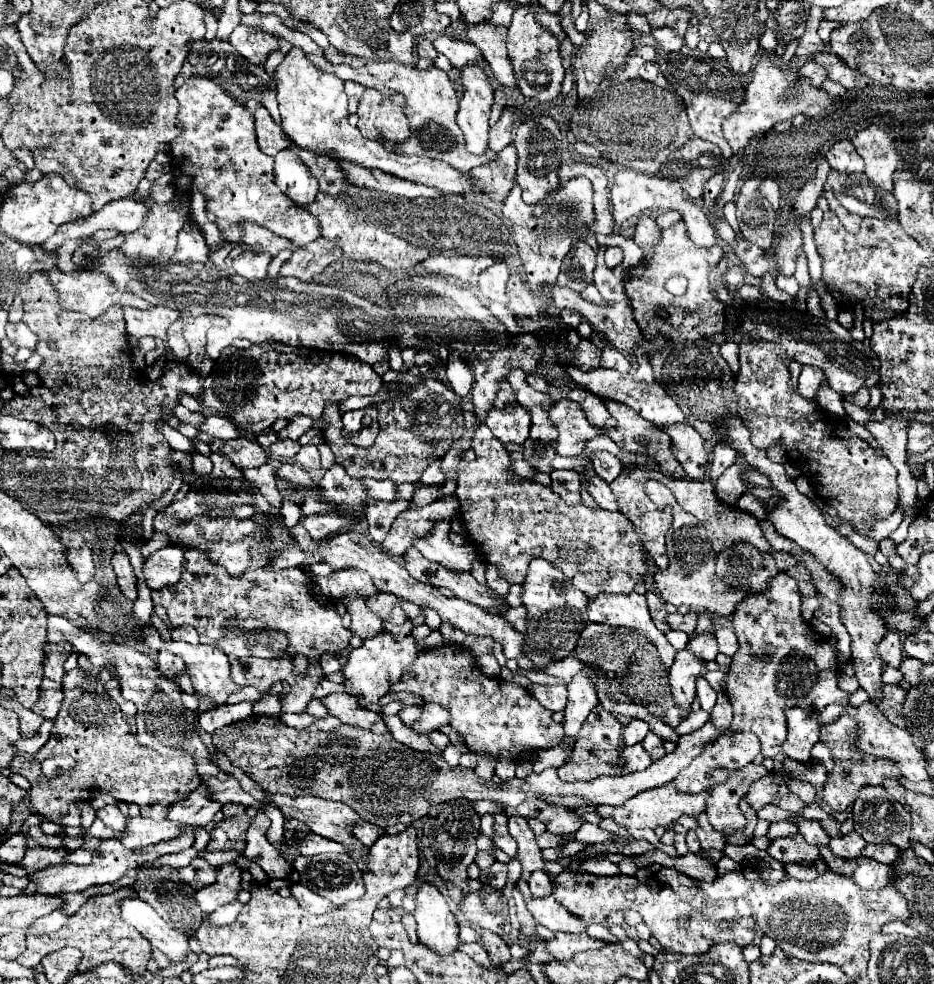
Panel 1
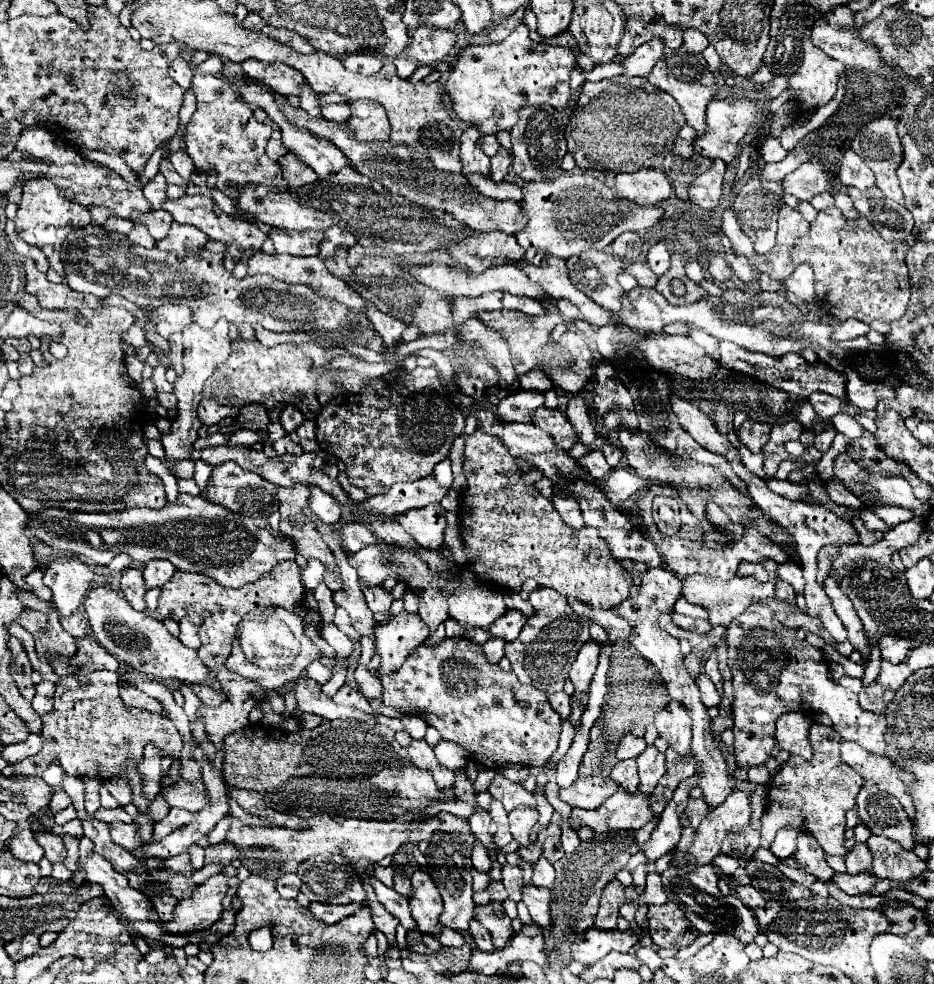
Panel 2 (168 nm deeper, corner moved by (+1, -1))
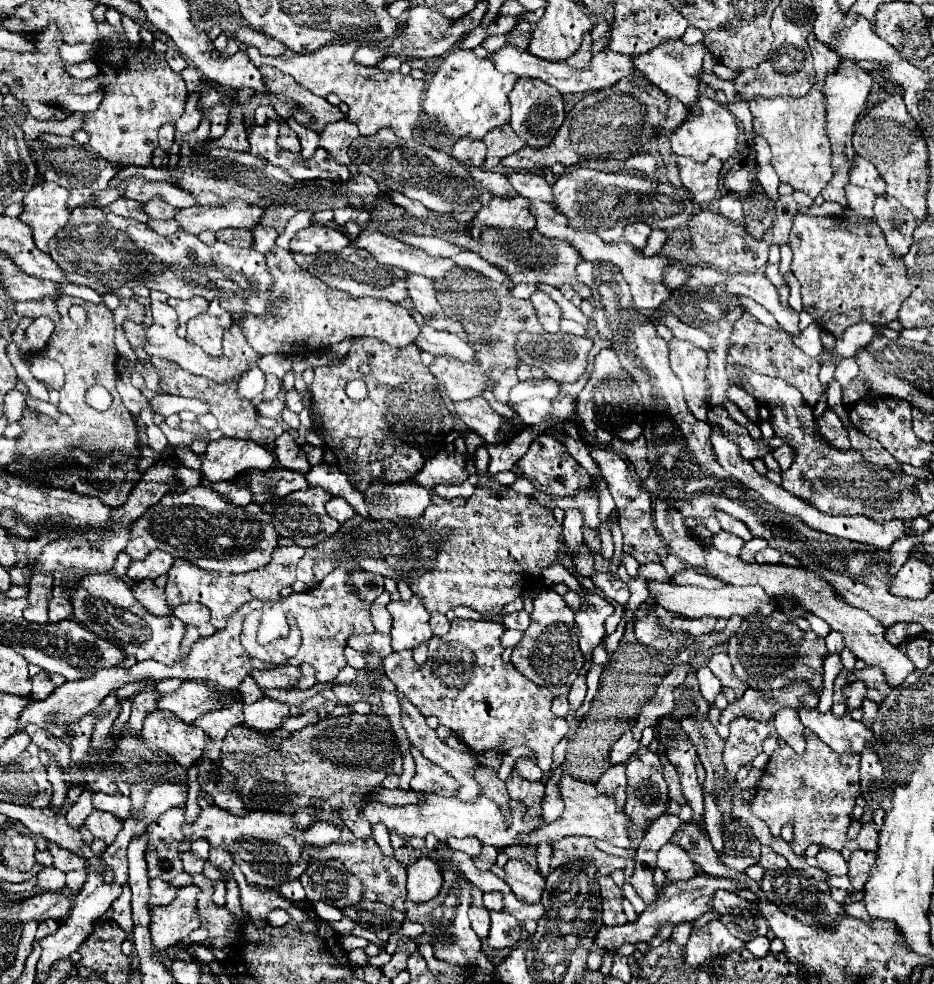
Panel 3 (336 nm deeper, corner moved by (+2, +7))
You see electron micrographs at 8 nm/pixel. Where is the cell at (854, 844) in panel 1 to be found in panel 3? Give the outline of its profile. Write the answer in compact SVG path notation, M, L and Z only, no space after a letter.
M869 850L851 852L849 878L851 878L851 884L855 890L863 890L865 880L869 878L869 868L873 868L873 860L877 860L875 852L869 852Z

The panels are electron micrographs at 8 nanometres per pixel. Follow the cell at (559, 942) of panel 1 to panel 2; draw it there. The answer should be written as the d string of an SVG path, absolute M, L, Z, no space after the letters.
M590 928L586 932L584 942L574 942L572 944L572 960L584 962L584 964L594 964L602 960L608 952L630 952L630 948L638 942L640 938L634 934L634 930L600 930L600 928Z

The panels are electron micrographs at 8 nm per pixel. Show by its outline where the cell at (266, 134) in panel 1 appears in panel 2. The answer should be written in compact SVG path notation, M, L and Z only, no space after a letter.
M272 124L272 128L274 128L274 132L272 132L272 138L270 138L268 146L266 146L266 154L268 154L274 162L278 162L278 160L282 158L282 154L288 152L288 148L286 148L286 146L282 144L282 140L280 140L280 130L278 130L278 126Z

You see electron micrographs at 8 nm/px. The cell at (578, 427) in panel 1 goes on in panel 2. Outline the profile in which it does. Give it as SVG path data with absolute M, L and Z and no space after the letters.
M542 406L542 408L534 410L532 422L534 422L534 426L548 432L552 436L554 444L558 444L558 448L562 448L562 450L568 450L578 440L570 428L566 416L560 410L550 410L550 408Z

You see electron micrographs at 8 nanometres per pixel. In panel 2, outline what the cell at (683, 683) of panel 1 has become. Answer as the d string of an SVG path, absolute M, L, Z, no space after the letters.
M670 702L670 706L658 714L654 726L658 728L658 736L664 738L680 756L690 754L690 716L686 716L686 712L678 708L678 704Z

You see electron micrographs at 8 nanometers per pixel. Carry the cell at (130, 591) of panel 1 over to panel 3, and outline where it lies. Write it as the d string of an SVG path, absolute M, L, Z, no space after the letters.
M139 580L137 584L131 584L133 596L147 608L147 612L153 614L171 614L171 608L165 602L163 590L159 590L153 580Z

